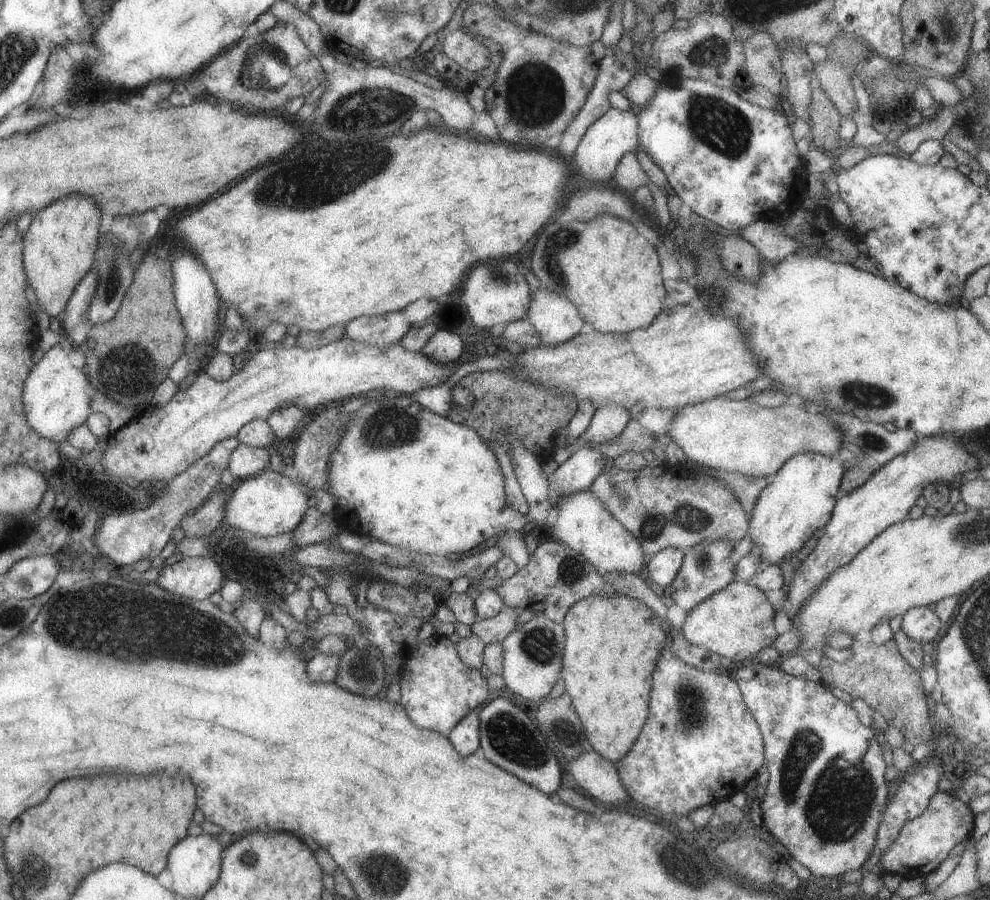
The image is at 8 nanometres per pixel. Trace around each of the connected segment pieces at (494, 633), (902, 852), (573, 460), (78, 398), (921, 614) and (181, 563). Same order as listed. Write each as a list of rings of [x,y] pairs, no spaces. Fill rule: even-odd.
[[[503,606],[495,616],[475,621],[470,626],[470,632],[484,645],[500,643],[505,636],[516,628],[516,612],[517,609]]]
[[[937,791],[930,798],[927,808],[918,817],[903,823],[895,842],[880,856],[882,872],[884,874],[899,874],[902,878],[924,877],[926,874],[933,872],[939,866],[939,863],[947,858],[947,853],[955,844],[970,836],[973,819],[973,812],[965,803],[957,799],[955,794]]]
[[[595,447],[578,448],[565,462],[558,463],[557,468],[547,475],[554,508],[563,495],[589,489],[608,465],[606,456]]]
[[[58,317],[50,318],[50,330],[59,336],[59,341],[43,353],[25,377],[22,386],[22,409],[27,424],[39,436],[48,441],[60,443],[66,440],[67,433],[76,426],[82,425],[90,413],[90,398],[85,394],[88,378],[83,369],[69,363],[69,352],[76,347],[66,336]]]
[[[913,607],[907,610],[901,618],[900,630],[919,644],[931,642],[942,622],[937,615],[927,607]]]
[[[183,556],[179,561],[159,568],[155,583],[159,588],[165,589],[174,595],[203,600],[220,589],[223,582],[222,578],[221,568],[219,568],[214,558]]]

